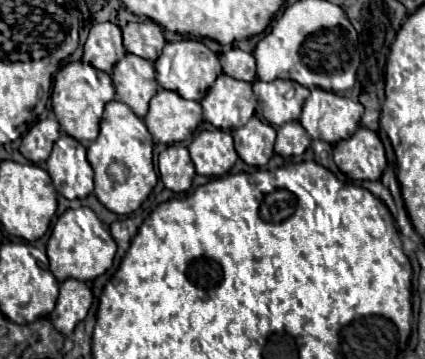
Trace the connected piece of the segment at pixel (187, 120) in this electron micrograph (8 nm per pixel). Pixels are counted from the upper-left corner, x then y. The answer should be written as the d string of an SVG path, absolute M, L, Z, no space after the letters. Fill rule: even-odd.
M158 89L150 101L148 115L144 117L154 141L180 143L192 139L198 123L202 121L202 107L198 101L186 101L174 91Z

